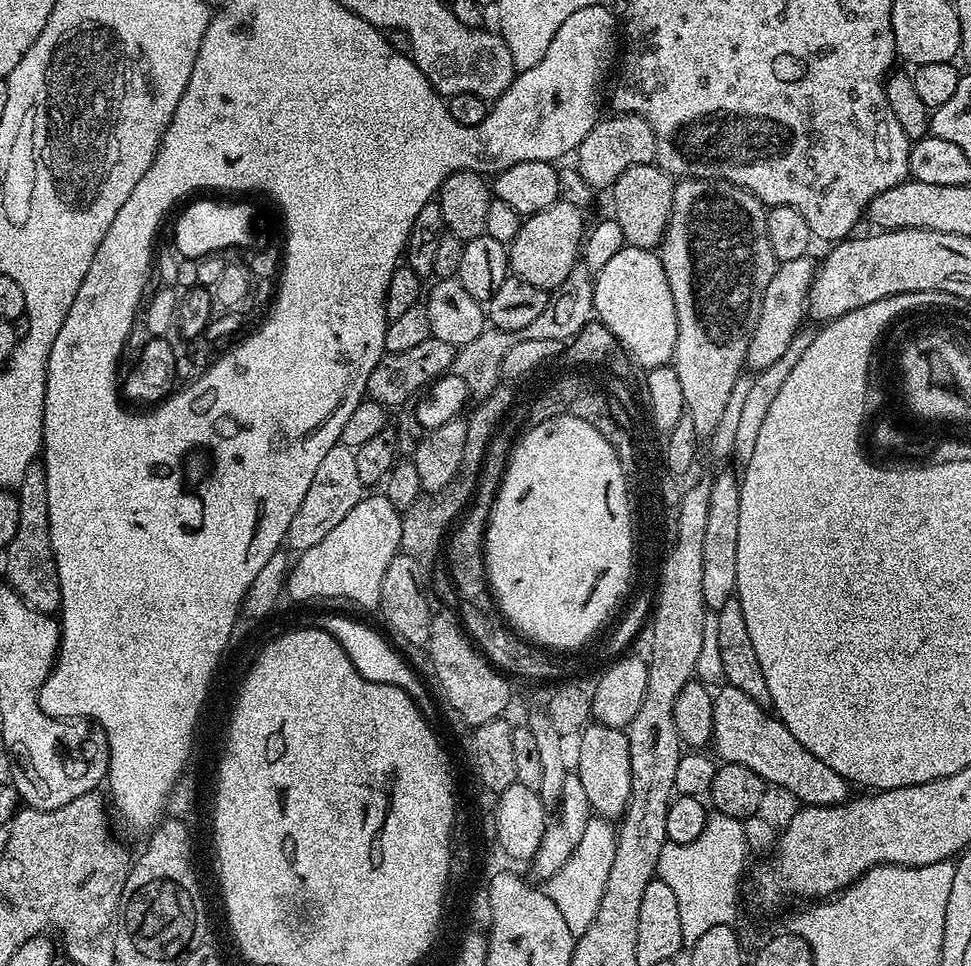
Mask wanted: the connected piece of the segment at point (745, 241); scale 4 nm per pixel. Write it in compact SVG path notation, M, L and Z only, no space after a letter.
M681 179L672 190L672 213L664 231L664 238L658 245L658 255L664 267L666 282L670 286L670 294L674 294L674 310L678 322L674 367L678 374L678 383L682 385L682 398L686 405L686 414L694 422L696 433L709 434L718 426L718 420L722 415L722 410L726 407L730 392L734 389L736 380L742 375L742 369L748 359L754 326L758 322L758 314L766 294L766 286L770 286L770 278L774 278L778 267L774 258L774 250L770 250L770 238L766 238L766 205L758 198L754 198L754 194L750 194L744 188L734 186L725 180Z

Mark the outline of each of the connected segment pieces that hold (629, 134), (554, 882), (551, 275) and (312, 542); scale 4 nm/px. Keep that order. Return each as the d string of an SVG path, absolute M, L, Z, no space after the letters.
M612 114L612 117L601 118L595 126L582 138L579 148L574 153L576 164L580 167L580 176L592 188L611 189L612 183L620 177L622 170L639 164L650 164L656 158L654 130L650 130L650 122L641 116L631 114Z
M599 818L588 820L586 830L582 830L582 838L578 838L566 866L547 877L546 891L550 902L558 906L566 926L570 926L573 936L577 938L590 927L590 922L594 922L594 914L598 914L602 893L606 890L606 878L610 875L610 865L614 863L617 835L617 829L609 821Z
M567 198L554 201L550 206L546 206L546 210L538 210L532 216L523 217L518 234L513 238L511 244L507 245L508 266L511 275L517 276L522 282L530 282L530 286L538 286L545 290L562 286L562 282L566 282L570 270L574 270L574 266L581 259L581 247L585 235L584 212L574 201L567 200Z
M339 443L334 445L318 465L318 470L314 470L314 478L310 482L310 487L306 490L306 498L302 498L302 506L298 506L298 514L294 514L294 519L290 521L290 530L286 541L287 547L293 553L299 554L310 550L310 546L318 546L354 506L365 495L366 485L362 478L358 478L358 462L353 449Z

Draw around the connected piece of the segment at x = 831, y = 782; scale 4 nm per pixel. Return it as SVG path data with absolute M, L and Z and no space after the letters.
M725 683L720 690L721 692L717 691L714 696L712 744L714 749L716 748L715 755L723 763L746 766L750 770L754 770L754 774L758 774L769 785L777 784L780 788L788 788L789 794L797 796L800 799L799 803L804 806L830 806L831 804L842 804L849 799L850 785L847 780L842 778L842 774L830 770L830 766L826 766L826 762L822 762L822 758L814 758L814 754L810 754L810 750L806 750L802 746L802 742L798 742L798 738L794 738L794 734L790 734L790 730L786 730L786 726L780 719L765 711L758 702L754 702L754 698L750 698L750 694L742 694L742 690L738 690L732 684Z

